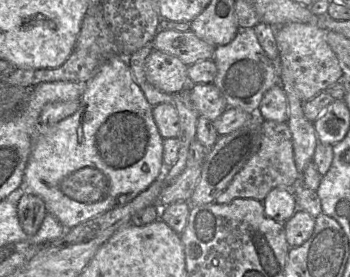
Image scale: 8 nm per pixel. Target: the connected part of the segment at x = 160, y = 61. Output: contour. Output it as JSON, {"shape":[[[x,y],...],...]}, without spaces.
{"shape":[[[155,49],[145,62],[148,82],[168,94],[177,94],[190,84],[187,71],[188,66],[179,58]]]}

